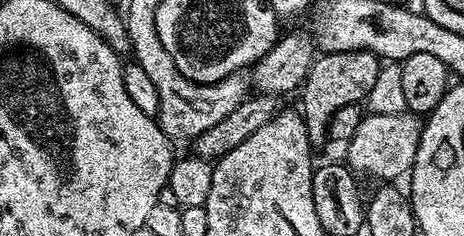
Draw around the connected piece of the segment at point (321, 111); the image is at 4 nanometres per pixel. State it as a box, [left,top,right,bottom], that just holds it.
[298,52,380,146]

